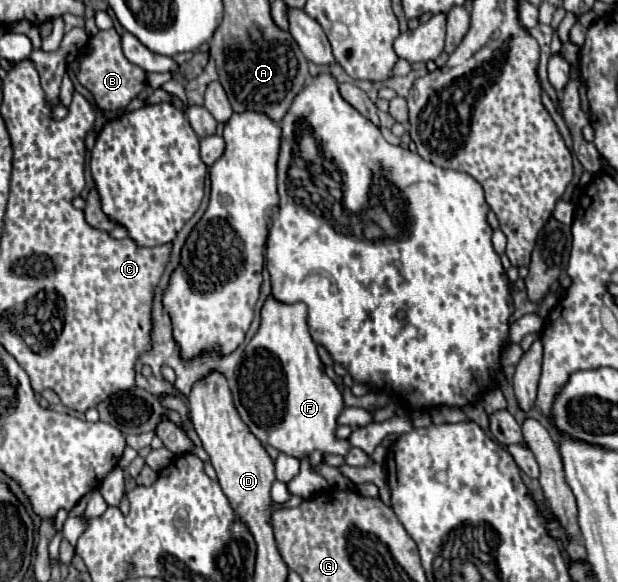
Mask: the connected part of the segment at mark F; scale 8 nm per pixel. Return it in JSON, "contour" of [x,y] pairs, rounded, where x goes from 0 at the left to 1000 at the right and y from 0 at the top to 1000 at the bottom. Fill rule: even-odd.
{"contour":[[[440,507],[427,517],[421,531],[421,562],[414,576],[405,582],[395,603],[395,620],[385,627],[379,641],[379,696],[392,716],[392,723],[405,734],[405,741],[430,765],[447,768],[456,778],[476,782],[482,789],[502,785],[502,799],[518,799],[524,778],[563,778],[566,761],[560,754],[544,754],[544,720],[557,703],[553,675],[540,662],[540,655],[524,641],[524,627],[515,613],[511,589],[498,569],[495,555],[495,524],[492,521],[453,521]]]}

